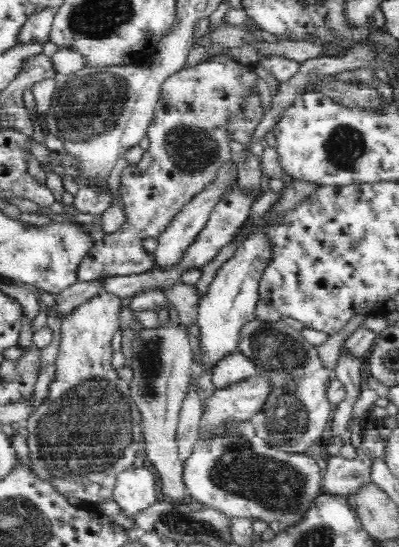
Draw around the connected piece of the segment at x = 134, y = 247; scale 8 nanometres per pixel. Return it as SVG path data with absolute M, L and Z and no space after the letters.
M226 51L202 60L191 68L173 73L162 83L155 113L146 135L150 141L149 149L144 151L137 165L128 164L120 177L119 195L125 206L127 221L112 234L105 234L100 241L93 241L90 250L83 256L77 267L78 282L93 281L99 277L133 275L150 271L156 267L155 255L147 254L141 245L147 237L156 237L165 231L168 223L180 212L180 209L201 193L204 187L215 179L217 170L231 159L229 143L232 139L225 133L222 125L226 117L236 112L246 96L248 89L256 89L258 75L253 67L234 60Z

